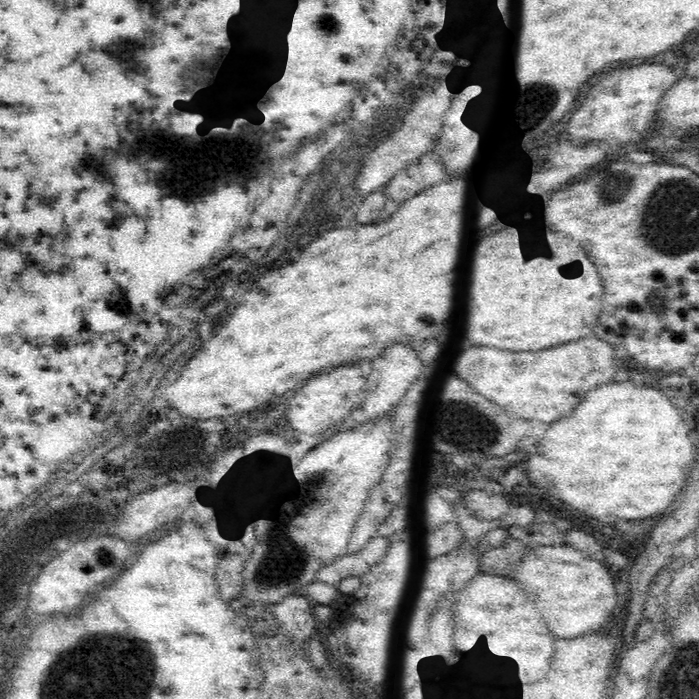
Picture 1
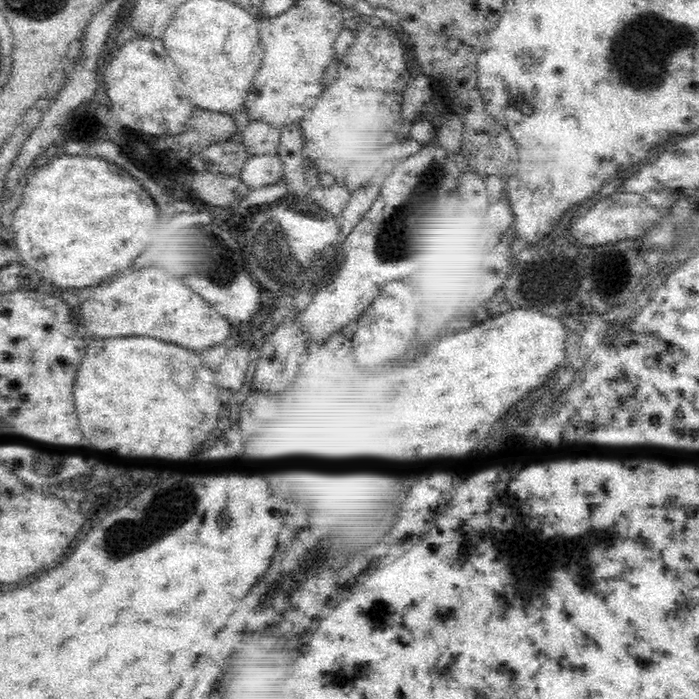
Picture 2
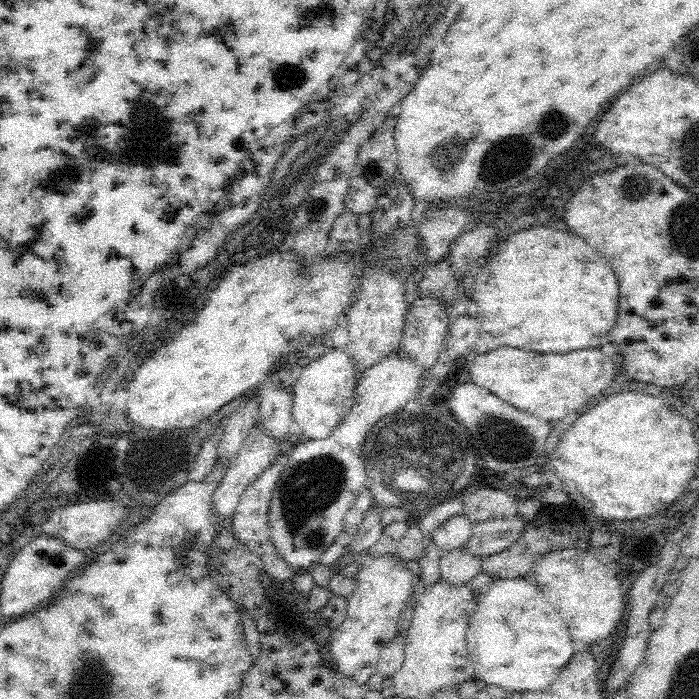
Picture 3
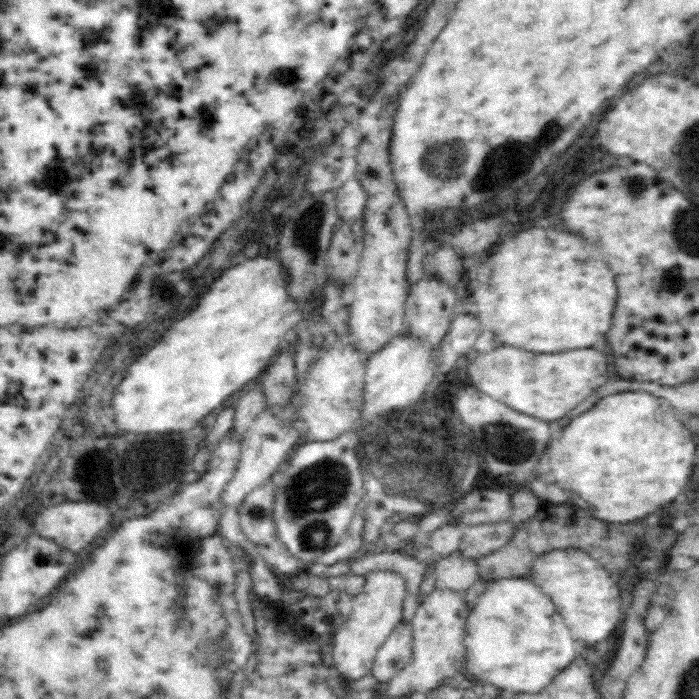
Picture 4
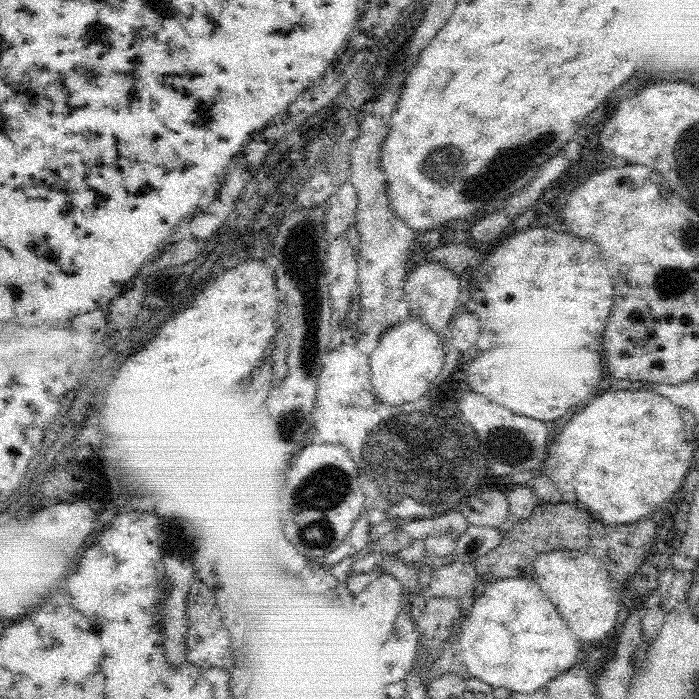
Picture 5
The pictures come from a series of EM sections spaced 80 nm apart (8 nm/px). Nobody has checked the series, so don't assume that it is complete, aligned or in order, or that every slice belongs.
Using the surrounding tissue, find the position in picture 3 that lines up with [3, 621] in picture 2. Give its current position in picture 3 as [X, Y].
[663, 31]

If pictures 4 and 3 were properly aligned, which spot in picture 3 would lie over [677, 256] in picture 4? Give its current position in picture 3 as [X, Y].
[677, 256]

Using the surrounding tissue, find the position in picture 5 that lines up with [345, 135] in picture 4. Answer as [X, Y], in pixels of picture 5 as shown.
[345, 135]

